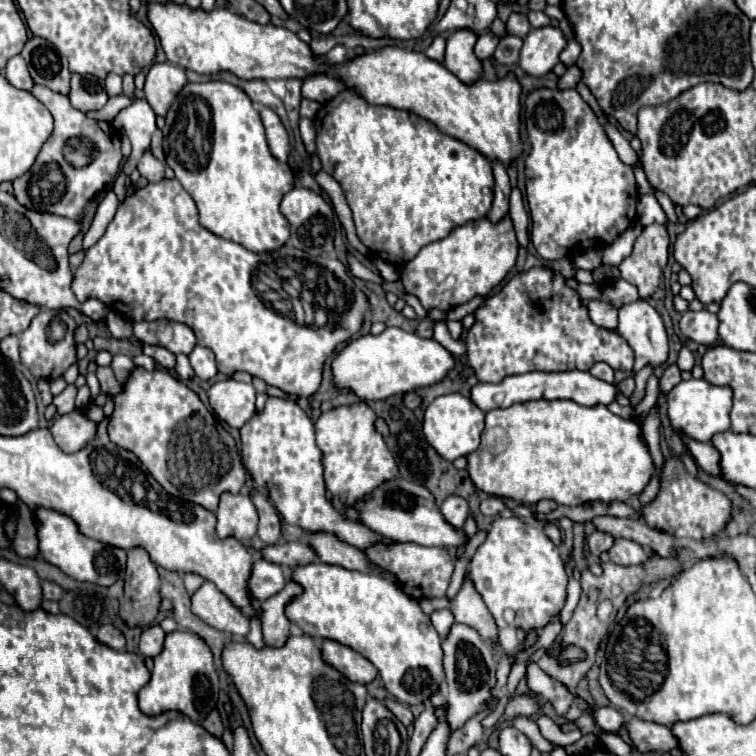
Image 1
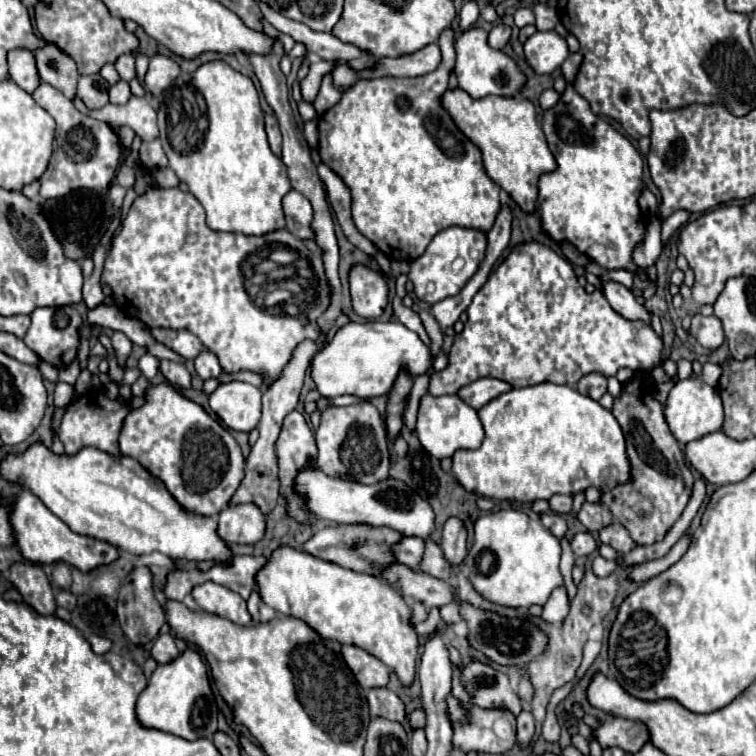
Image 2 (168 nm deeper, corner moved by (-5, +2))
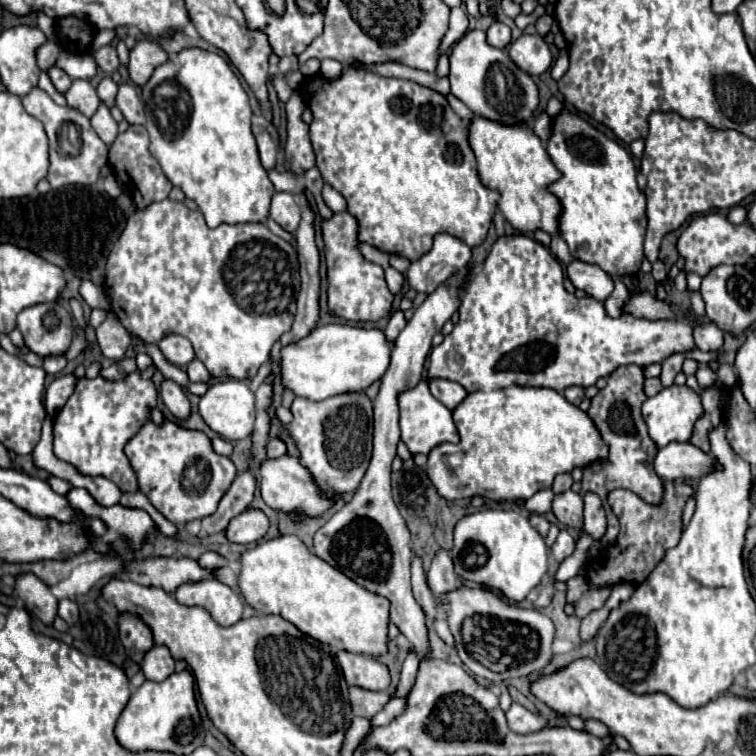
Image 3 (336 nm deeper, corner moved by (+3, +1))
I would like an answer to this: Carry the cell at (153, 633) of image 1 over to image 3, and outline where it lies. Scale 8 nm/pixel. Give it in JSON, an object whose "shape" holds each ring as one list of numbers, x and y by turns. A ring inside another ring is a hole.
{"shape":[[153,647,145,655,141,669,149,681,165,681,175,671,175,659,167,647]]}

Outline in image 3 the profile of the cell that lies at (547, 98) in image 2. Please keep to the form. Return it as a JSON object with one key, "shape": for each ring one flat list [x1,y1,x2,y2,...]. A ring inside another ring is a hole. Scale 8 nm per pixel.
{"shape":[[541,113,541,115,537,117,537,121,535,121,535,125,533,125,533,133,535,133,543,143,547,143,547,139,549,139,549,135,551,135,551,119,549,119,547,113]]}

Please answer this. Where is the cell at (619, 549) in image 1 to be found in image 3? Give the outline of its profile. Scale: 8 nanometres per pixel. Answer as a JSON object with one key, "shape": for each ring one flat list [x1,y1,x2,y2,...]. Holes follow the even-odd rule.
{"shape":[[585,493,583,495,583,503,585,503,585,525,583,531,587,531,593,539,601,539,603,531,607,529,607,521,603,515,603,507,601,507,601,499,597,493]]}

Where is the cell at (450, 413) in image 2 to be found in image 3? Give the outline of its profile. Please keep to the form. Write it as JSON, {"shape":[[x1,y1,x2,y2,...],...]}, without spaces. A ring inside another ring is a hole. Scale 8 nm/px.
{"shape":[[419,381,417,387,399,393,399,425,401,425,401,441,407,445,407,449,415,455,415,453,425,453,431,451,431,447,439,445,439,443,457,443,459,441,459,433,457,427,451,419,451,411,439,403,429,387,427,381]]}

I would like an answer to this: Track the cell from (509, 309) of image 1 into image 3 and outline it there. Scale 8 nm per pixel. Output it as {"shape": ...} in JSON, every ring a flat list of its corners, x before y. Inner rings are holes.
{"shape":[[525,235,499,237,485,263,473,273,469,287,461,299,459,321,449,335,445,335,439,347,429,355,429,377,441,377,465,387,467,393,491,391,509,385,519,387,545,387,563,393,567,387,589,387,597,379,607,377,615,367,661,363,673,353,693,351,693,327,681,321,647,321,633,315,621,315,617,319,605,313,605,307,597,299,577,299,563,287,563,269,557,257,535,239]]}

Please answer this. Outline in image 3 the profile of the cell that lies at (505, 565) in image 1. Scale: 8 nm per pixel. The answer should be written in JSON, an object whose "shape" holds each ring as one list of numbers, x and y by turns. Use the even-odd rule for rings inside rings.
{"shape":[[485,509,465,515,453,531,451,559,461,579,501,591,511,601,523,601,547,573,547,547,543,537,529,525,529,519,515,511]]}

